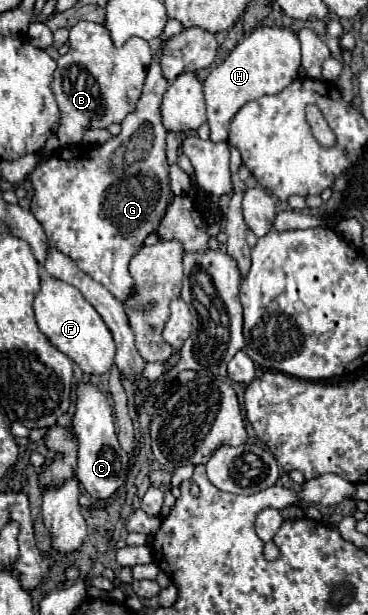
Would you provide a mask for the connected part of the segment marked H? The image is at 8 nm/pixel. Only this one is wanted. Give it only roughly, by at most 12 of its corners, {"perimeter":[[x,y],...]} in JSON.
{"perimeter":[[255,28],[203,82],[211,142],[297,78],[297,34]]}

